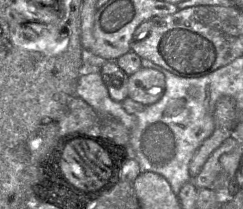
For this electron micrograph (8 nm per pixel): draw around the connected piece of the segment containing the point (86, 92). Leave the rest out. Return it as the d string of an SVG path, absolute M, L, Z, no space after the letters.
M100 73L81 75L75 92L99 115L110 115L118 119L129 131L136 126L136 116L128 114L121 102L110 97Z

